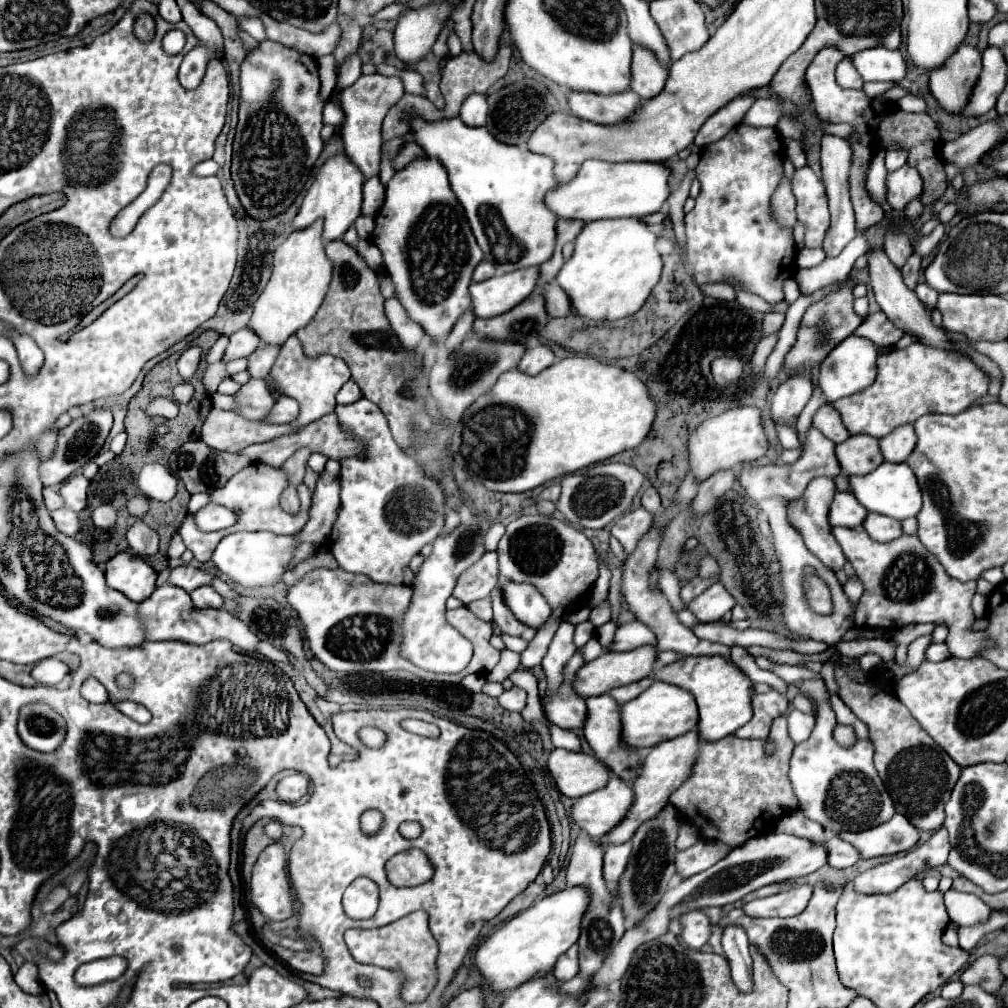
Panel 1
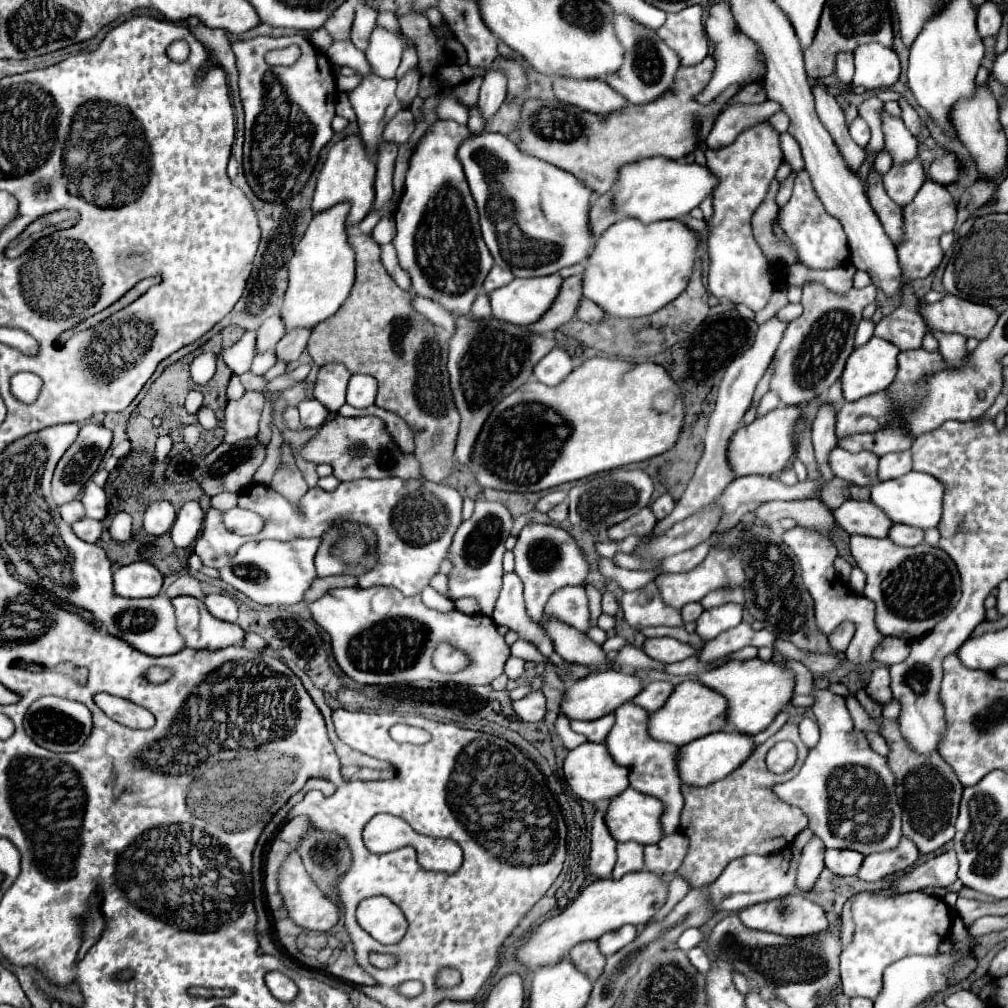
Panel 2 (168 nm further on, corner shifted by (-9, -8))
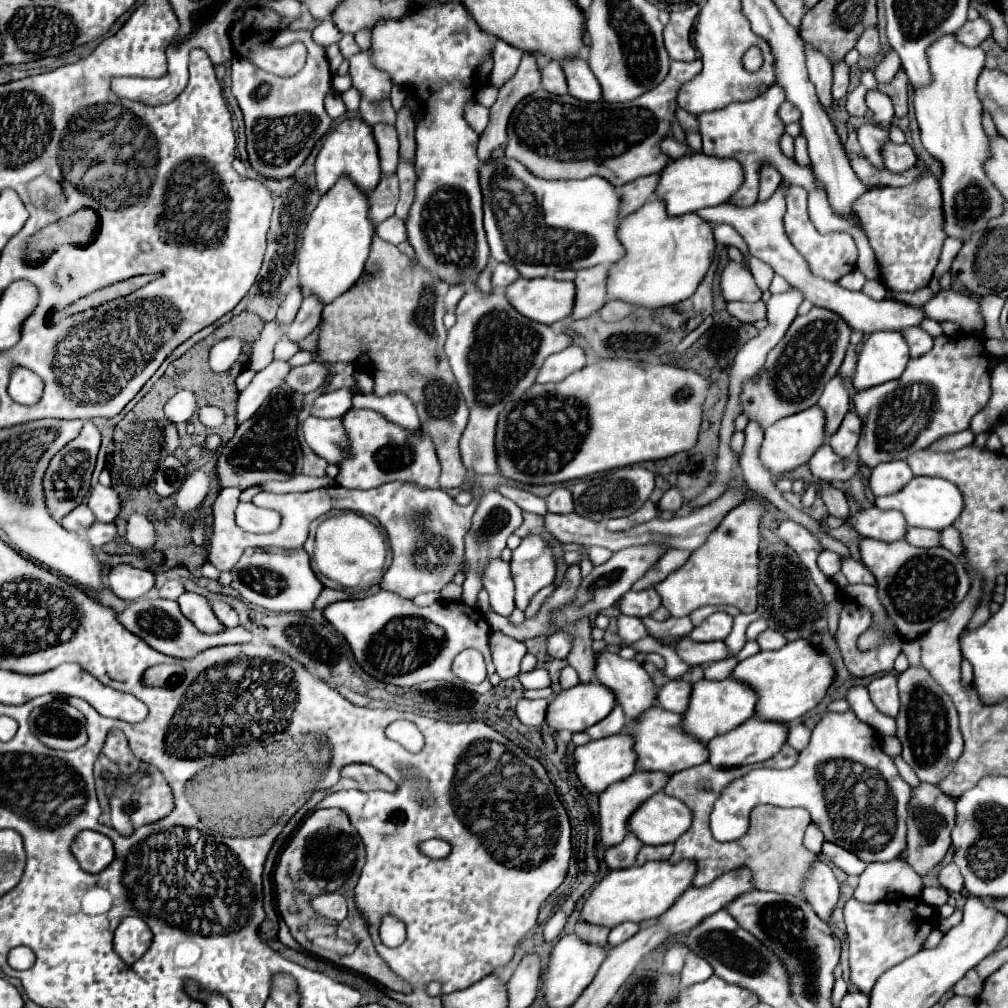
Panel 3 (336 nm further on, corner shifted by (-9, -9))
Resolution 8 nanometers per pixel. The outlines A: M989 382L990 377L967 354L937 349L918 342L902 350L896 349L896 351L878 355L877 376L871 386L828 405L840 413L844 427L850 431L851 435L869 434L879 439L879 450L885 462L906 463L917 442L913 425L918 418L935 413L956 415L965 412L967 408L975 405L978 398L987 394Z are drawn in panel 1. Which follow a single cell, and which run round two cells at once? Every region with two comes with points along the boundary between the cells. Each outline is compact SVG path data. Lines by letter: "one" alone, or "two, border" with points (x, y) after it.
A: two, border (912, 425), (900, 425), (879, 439)

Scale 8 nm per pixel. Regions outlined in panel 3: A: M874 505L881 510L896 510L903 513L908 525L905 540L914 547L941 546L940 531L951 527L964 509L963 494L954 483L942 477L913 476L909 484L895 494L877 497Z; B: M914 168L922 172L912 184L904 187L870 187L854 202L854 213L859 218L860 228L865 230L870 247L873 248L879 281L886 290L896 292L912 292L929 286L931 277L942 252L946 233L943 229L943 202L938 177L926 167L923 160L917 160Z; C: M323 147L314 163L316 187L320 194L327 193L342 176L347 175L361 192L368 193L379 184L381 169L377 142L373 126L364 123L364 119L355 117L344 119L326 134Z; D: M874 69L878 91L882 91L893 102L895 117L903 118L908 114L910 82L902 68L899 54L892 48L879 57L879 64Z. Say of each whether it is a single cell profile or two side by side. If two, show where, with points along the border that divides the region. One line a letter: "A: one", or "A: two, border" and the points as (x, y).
A: two, border (908, 528), (910, 526), (919, 526), (935, 529), (939, 532)
B: one
C: one
D: two, border (901, 68), (887, 82), (878, 83)

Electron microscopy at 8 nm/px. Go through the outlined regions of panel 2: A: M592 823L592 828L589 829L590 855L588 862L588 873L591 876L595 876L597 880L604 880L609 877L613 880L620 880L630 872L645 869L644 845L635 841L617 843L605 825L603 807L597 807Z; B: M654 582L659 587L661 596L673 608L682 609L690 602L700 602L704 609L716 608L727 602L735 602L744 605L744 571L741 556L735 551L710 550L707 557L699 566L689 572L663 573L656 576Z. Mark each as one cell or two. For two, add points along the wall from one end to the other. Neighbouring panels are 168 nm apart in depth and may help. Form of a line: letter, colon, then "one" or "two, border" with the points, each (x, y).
A: two, border (617, 843), (615, 847), (615, 863), (610, 871), (610, 876)
B: two, border (741, 587), (739, 585), (718, 587), (699, 601)

